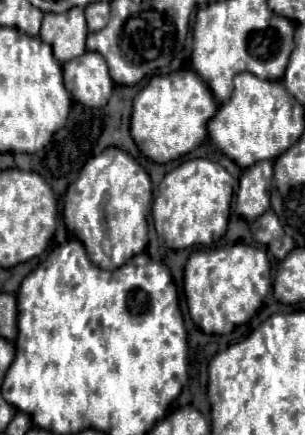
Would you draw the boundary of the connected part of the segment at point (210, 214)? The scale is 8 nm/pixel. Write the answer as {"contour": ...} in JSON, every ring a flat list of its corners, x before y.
{"contour":[[191,158,171,170,159,184,159,194,153,202,153,220,157,234,173,250,193,244,211,244,227,230,229,204,233,196,233,178,221,166,205,158]]}

